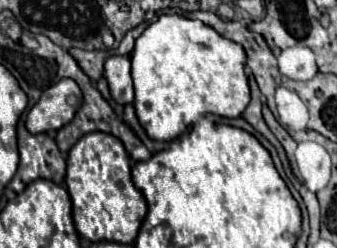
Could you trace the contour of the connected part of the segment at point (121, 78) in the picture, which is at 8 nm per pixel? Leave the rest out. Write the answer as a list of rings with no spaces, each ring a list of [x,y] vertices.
[[[109,56],[105,62],[105,78],[111,90],[111,96],[117,104],[133,102],[133,80],[131,80],[131,64],[127,56]]]

